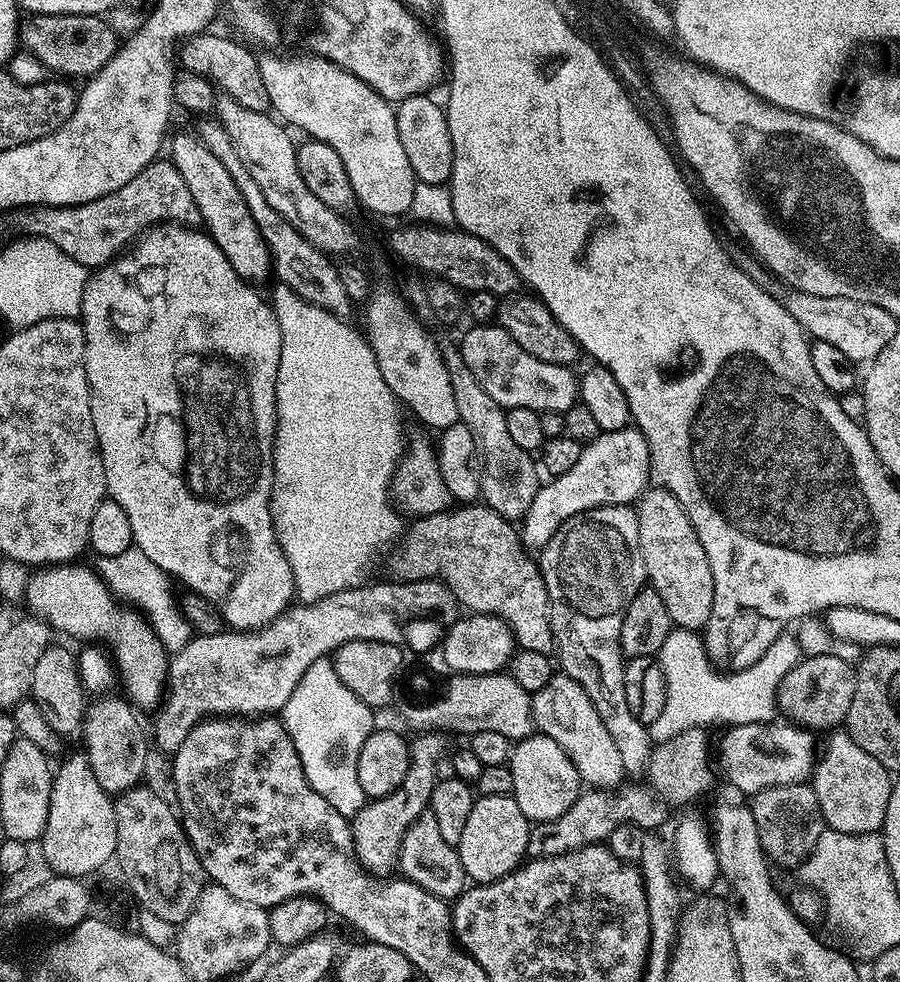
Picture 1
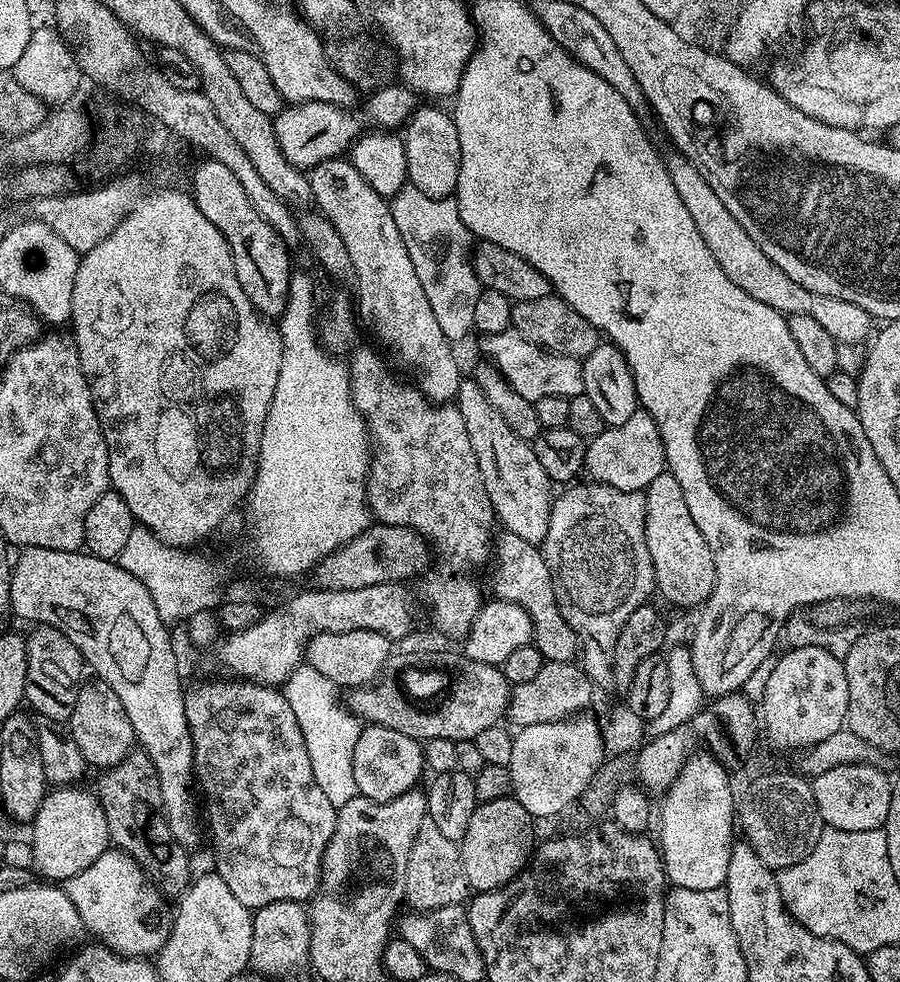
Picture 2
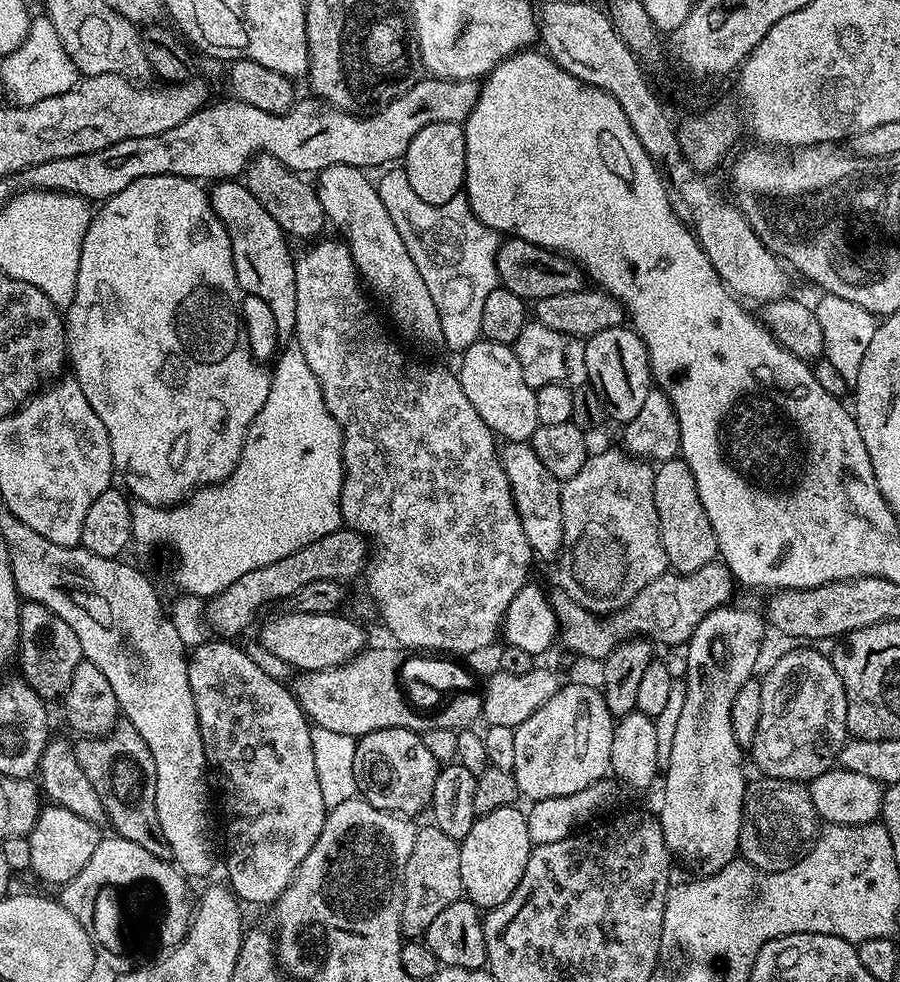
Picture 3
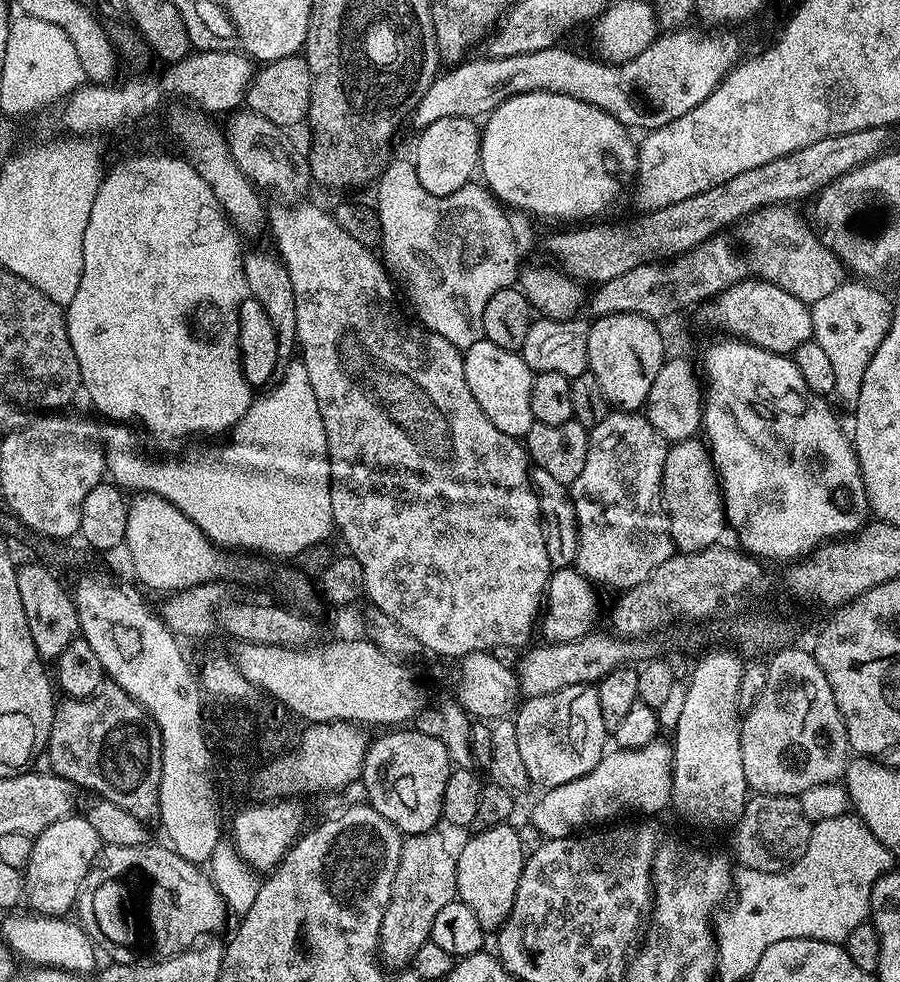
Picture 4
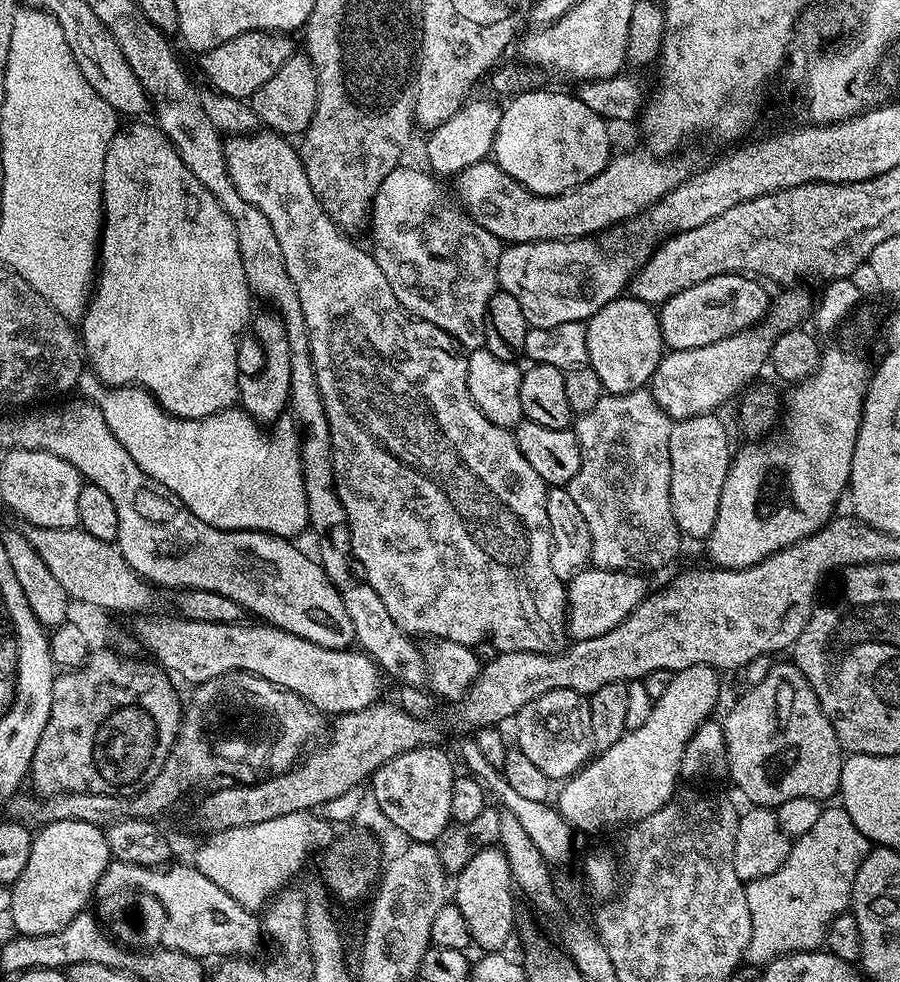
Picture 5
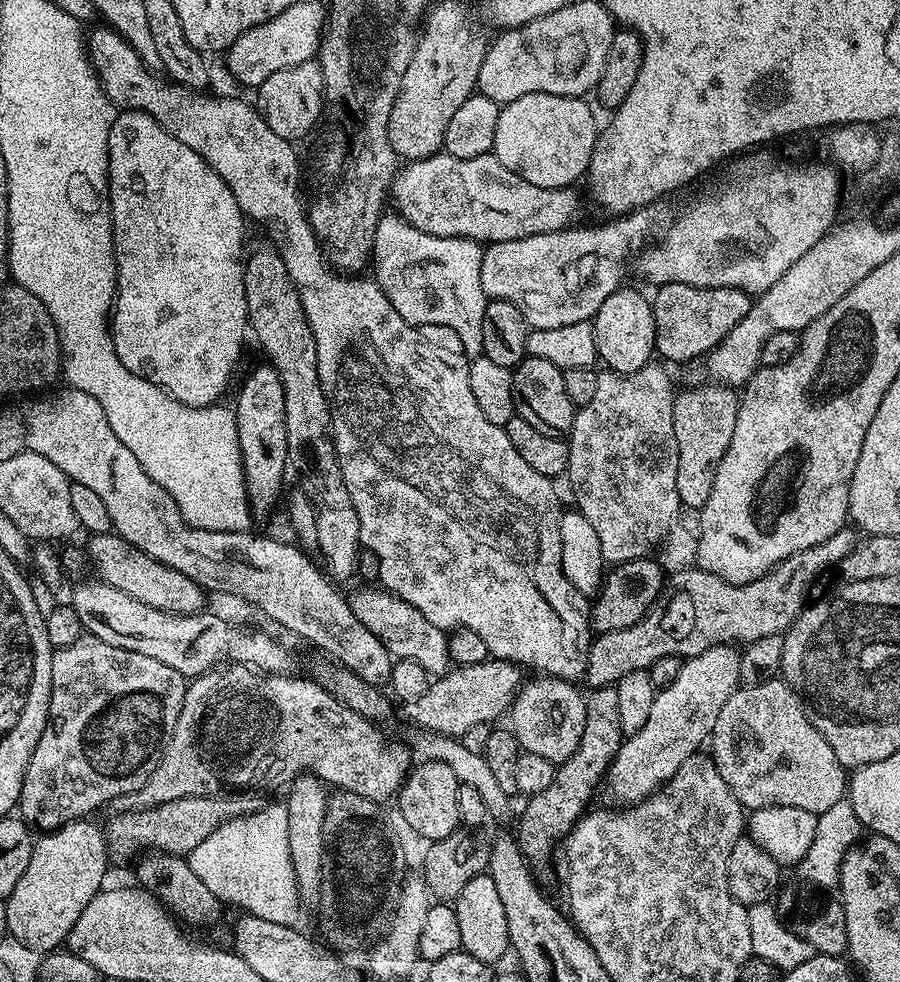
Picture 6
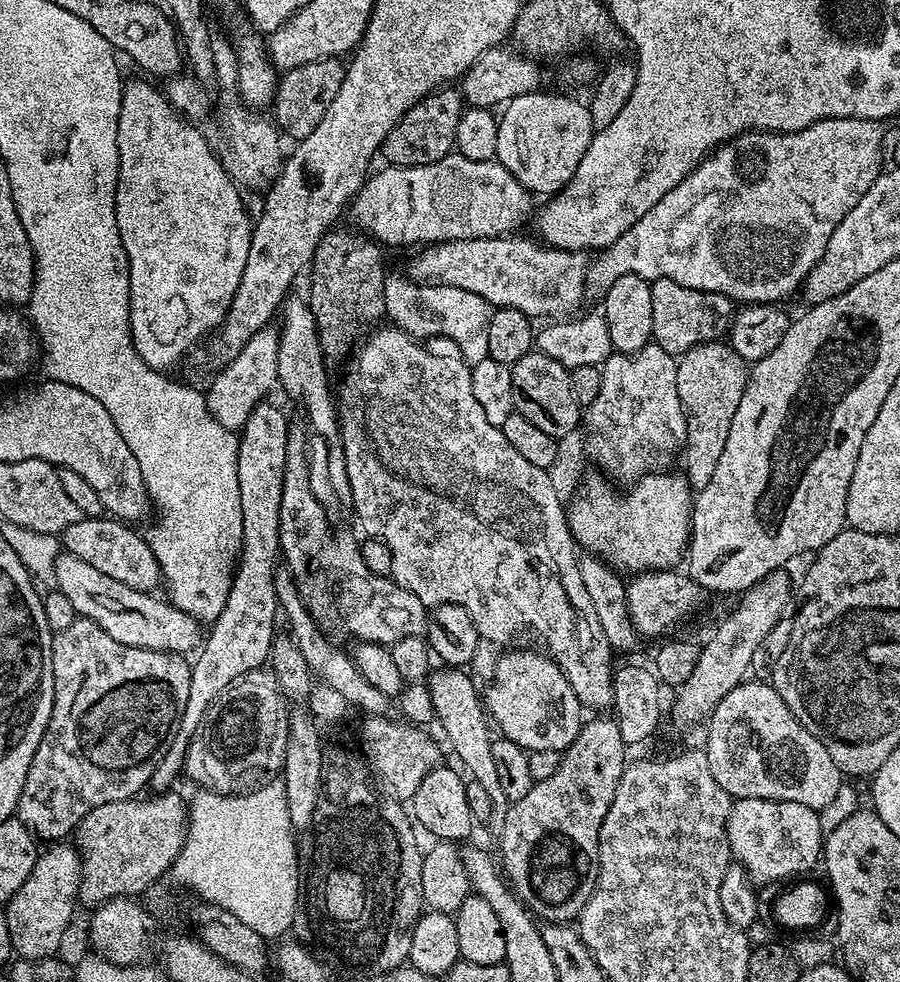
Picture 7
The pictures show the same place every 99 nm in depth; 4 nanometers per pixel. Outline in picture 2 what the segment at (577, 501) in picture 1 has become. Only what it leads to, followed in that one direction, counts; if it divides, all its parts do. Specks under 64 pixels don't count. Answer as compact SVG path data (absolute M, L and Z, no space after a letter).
M643 410L630 414L630 419L622 422L622 426L605 427L604 432L587 441L587 445L584 472L592 475L589 477L595 483L605 484L614 490L644 492L658 474L666 471L660 431L654 418Z

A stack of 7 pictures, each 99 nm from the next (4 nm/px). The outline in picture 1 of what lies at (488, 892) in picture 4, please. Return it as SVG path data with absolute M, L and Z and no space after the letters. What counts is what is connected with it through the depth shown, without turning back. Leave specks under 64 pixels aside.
M476 796L462 838L454 845L464 867L464 875L472 884L489 884L509 876L525 863L528 839L532 833L526 814L510 796Z

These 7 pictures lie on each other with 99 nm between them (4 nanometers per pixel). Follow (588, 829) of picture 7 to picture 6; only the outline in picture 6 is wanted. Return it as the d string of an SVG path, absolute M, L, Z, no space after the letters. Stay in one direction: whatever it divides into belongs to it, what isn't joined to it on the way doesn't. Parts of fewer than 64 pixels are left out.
M614 686L591 689L584 705L586 726L582 730L582 742L578 742L578 750L574 750L574 754L570 754L570 758L566 758L557 767L554 782L550 782L546 790L542 790L537 796L527 797L526 800L528 805L520 820L518 843L533 865L546 863L552 856L552 847L555 844L557 847L561 837L571 832L577 820L589 811L588 803L591 802L596 787L605 783L608 767L612 765L612 760L626 739L618 722L618 690Z

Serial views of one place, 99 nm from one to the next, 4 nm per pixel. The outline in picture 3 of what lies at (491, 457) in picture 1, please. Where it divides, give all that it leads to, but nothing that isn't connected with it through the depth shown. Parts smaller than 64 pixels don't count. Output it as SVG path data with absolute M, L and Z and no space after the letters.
M528 442L523 444L505 443L500 448L500 461L506 470L510 490L512 493L518 494L520 520L524 523L526 538L530 542L533 553L539 559L541 556L542 559L549 560L549 562L555 561L560 555L560 547L564 544L564 519L562 518L562 502L560 501L561 481L556 480L554 474L550 474L550 470L546 470L546 466L542 466L538 454L534 454L532 445Z

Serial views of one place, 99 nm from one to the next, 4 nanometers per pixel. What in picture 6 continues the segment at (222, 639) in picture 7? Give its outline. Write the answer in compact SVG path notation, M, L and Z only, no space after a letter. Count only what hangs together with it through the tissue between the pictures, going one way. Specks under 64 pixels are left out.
M271 363L256 367L240 386L233 405L242 458L244 485L248 499L255 506L268 506L278 496L284 472L288 470L288 443L285 426L285 391L278 372Z

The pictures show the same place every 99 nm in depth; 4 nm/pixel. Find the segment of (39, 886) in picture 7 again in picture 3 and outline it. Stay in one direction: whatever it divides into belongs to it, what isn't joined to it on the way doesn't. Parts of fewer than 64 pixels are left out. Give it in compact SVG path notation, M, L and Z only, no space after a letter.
M48 806L41 811L36 825L32 827L27 837L30 842L31 871L36 872L37 878L45 880L48 884L63 886L89 861L90 854L94 853L94 848L100 842L102 832L97 825L86 822L86 818L70 814L70 810Z

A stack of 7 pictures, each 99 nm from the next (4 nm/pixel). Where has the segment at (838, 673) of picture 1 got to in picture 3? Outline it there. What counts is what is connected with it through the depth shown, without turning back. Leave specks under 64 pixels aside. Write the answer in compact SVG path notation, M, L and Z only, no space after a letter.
M796 646L762 676L762 712L750 747L750 760L761 768L764 776L810 782L832 771L845 740L849 739L848 707L842 678L838 678L838 670L834 670L831 659L812 648L815 647Z

